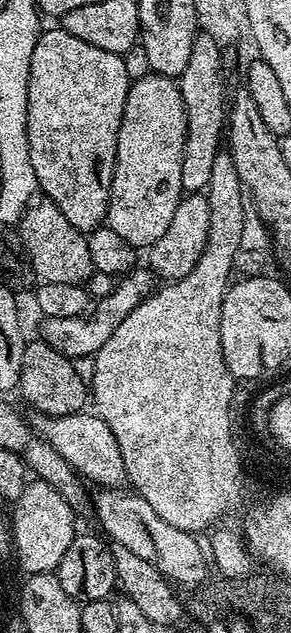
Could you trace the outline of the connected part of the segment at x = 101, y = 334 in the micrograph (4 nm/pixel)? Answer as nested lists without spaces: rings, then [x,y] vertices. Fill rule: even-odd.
[[[138,266],[134,271],[121,277],[115,283],[114,289],[107,297],[99,299],[84,316],[76,318],[45,318],[41,321],[42,333],[40,339],[48,346],[52,346],[68,357],[92,356],[95,357],[98,351],[112,338],[116,326],[140,306],[140,302],[146,299],[151,292],[155,291],[156,277],[149,267]]]

